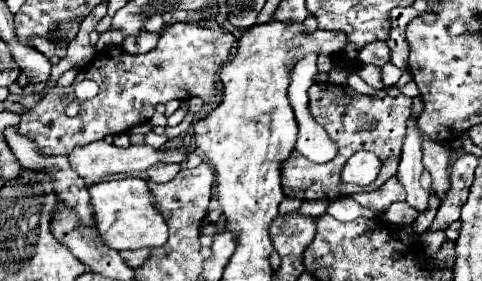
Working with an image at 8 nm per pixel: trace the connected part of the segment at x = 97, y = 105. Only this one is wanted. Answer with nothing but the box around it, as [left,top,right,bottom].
[18,23,234,155]

